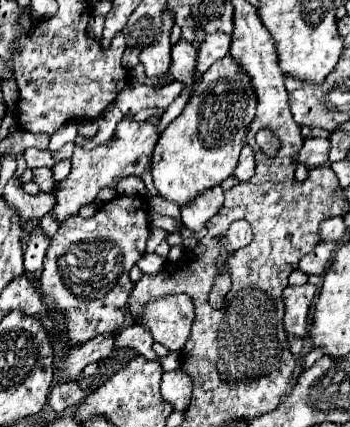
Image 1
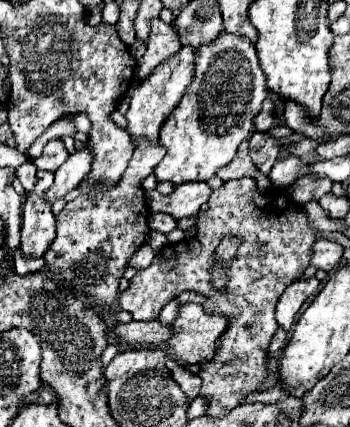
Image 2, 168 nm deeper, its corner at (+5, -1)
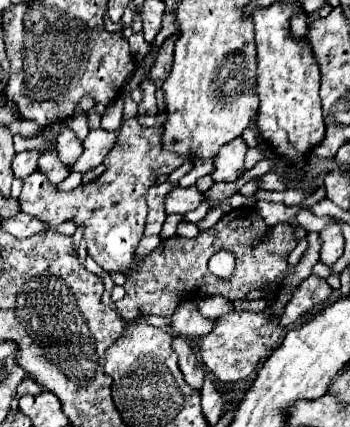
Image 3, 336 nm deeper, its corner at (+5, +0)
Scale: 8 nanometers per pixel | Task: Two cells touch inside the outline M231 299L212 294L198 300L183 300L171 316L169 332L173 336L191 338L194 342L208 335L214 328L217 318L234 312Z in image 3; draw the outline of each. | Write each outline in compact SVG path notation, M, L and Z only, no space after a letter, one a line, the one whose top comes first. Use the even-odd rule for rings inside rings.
M212 294L210 297L198 299L195 302L198 305L198 310L205 317L220 318L230 312L234 312L234 306L231 304L231 299L223 297L222 295Z
M183 300L171 316L169 332L173 336L191 338L194 342L208 335L216 324L216 318L205 317L198 310L195 300Z

